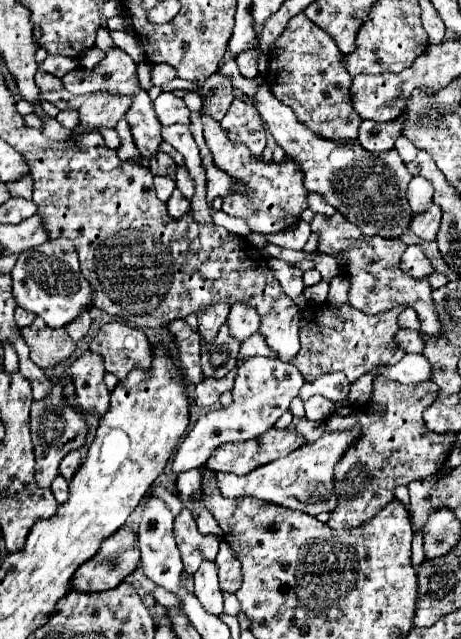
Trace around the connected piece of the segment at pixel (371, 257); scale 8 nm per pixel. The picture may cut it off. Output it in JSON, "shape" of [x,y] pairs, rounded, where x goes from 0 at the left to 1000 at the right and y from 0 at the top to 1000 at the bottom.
{"shape":[[[735,332],[722,341],[705,341],[696,335],[683,335],[683,344],[675,351],[679,363],[692,363],[692,394],[735,401],[740,394],[753,397],[757,413],[753,426],[761,435],[761,454],[757,454],[757,476],[774,485],[787,485],[792,491],[822,491],[835,488],[861,476],[887,476],[913,501],[913,520],[926,526],[961,526],[961,507],[952,504],[952,495],[944,488],[944,476],[935,466],[939,451],[926,438],[887,438],[879,426],[861,419],[861,410],[870,407],[874,394],[883,391],[883,382],[874,376],[835,376],[822,369],[787,369],[783,360],[770,351],[757,351]]]}

